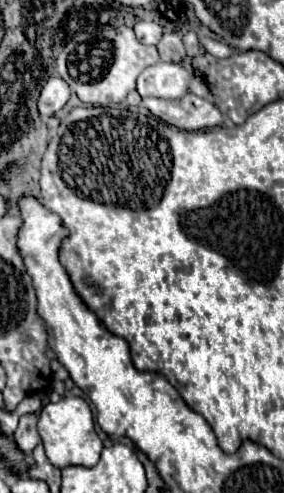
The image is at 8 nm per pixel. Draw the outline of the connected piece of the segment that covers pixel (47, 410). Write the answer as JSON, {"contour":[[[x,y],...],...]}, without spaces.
{"contour":[[[63,397],[57,403],[47,403],[41,409],[37,427],[39,427],[41,441],[45,445],[45,453],[57,469],[63,469],[63,467],[69,467],[69,465],[95,467],[95,463],[99,461],[103,443],[95,433],[93,415],[91,415],[91,409],[89,409],[85,399],[81,399],[81,397]]]}

